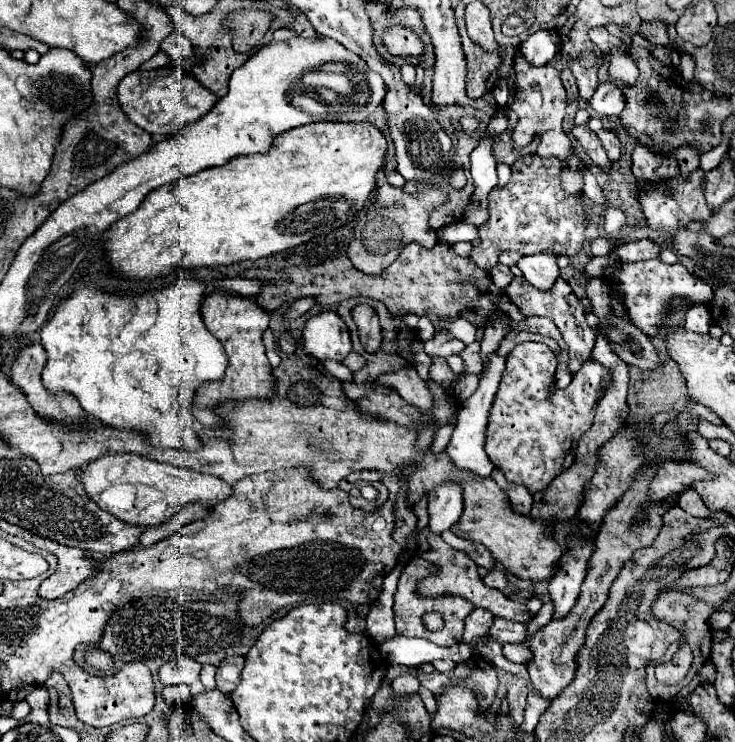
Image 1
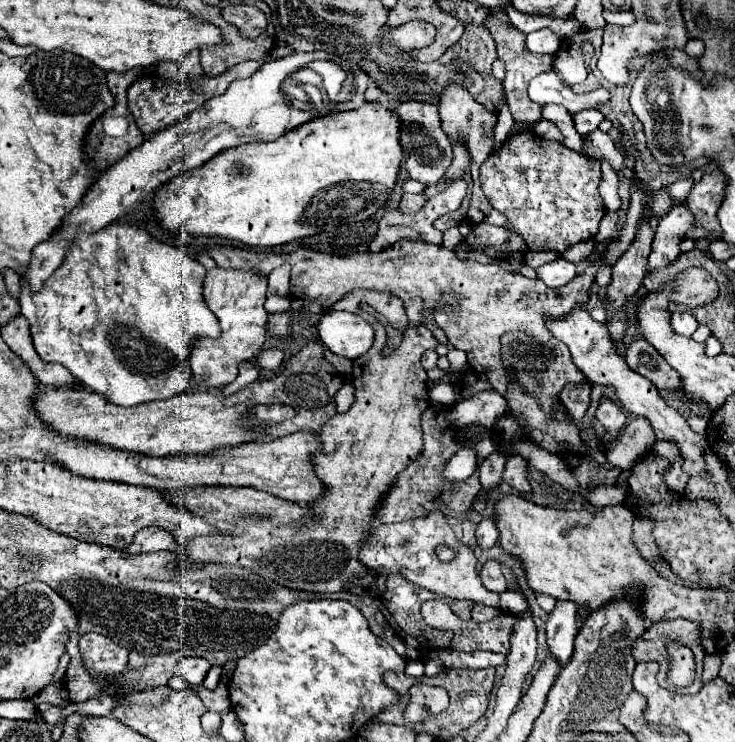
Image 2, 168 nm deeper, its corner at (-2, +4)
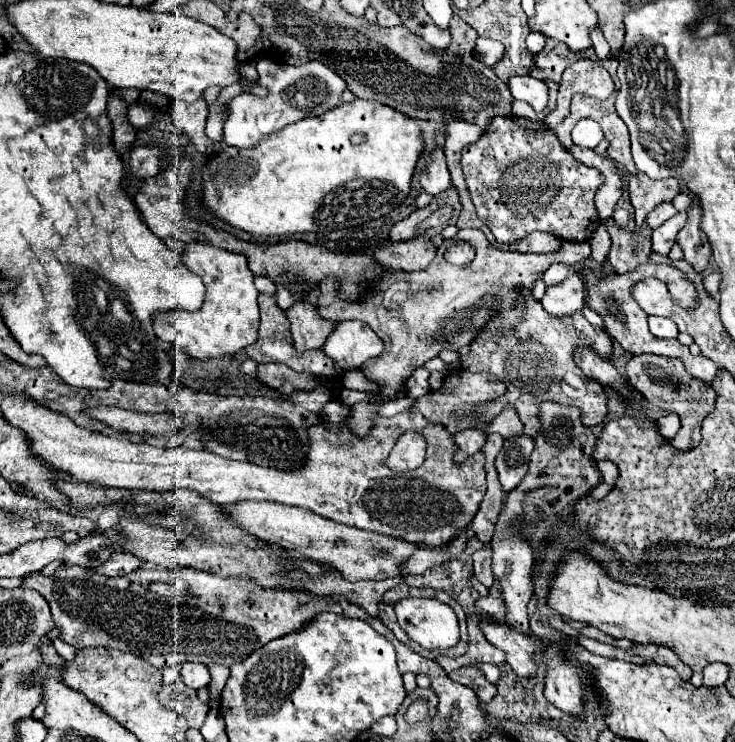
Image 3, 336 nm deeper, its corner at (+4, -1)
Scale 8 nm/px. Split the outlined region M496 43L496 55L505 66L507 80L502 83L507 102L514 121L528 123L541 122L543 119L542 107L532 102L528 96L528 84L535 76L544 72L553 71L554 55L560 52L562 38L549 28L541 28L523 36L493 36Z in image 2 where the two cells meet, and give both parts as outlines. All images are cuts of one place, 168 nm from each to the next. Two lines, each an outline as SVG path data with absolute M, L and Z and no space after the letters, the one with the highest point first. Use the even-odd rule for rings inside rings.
M541 28L526 34L525 45L530 52L554 56L560 52L562 42L553 30Z
M526 35L523 36L493 36L496 43L496 55L505 66L507 80L502 83L507 102L514 121L528 123L541 122L543 119L542 107L532 102L528 96L528 84L535 76L544 72L553 71L554 56L530 52L525 45Z

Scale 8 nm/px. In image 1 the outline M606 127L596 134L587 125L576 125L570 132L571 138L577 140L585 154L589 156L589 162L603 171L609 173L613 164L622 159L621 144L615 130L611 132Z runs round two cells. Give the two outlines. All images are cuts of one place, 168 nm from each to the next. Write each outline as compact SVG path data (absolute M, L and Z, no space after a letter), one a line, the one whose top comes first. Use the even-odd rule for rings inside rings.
M576 125L570 132L571 138L577 140L585 154L589 156L589 162L595 165L603 171L603 173L609 173L613 167L613 161L607 157L607 153L603 149L601 141L597 134L590 130L587 125Z
M606 127L602 130L599 130L597 137L603 145L607 157L613 161L613 163L619 162L622 159L621 154L621 144L619 138L617 138L615 130L611 129L611 132L608 130L609 127Z

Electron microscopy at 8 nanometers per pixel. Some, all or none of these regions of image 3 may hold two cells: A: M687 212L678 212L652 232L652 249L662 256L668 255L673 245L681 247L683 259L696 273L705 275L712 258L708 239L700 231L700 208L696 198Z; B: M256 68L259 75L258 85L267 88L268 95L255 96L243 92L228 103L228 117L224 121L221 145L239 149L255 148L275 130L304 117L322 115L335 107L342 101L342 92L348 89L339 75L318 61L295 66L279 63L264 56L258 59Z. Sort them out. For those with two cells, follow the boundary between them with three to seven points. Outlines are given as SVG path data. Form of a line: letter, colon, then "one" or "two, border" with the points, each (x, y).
A: two, border (686, 212), (687, 219), (676, 234), (676, 243)
B: one

